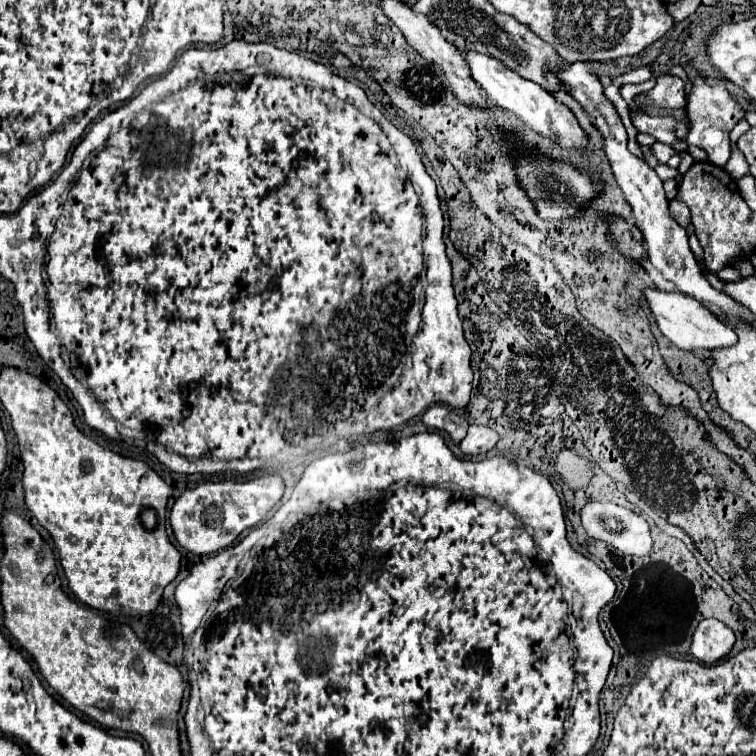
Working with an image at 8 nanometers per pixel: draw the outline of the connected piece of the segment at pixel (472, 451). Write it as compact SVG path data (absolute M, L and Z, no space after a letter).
M473 424L473 426L469 426L469 432L467 432L467 436L461 440L459 448L461 448L461 452L467 454L467 456L477 456L477 454L489 452L489 450L497 444L497 440L499 440L497 432L493 432L493 430L487 428L487 426L477 426L477 424Z

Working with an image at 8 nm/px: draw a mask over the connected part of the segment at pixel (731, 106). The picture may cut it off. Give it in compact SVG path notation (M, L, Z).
M685 66L687 78L691 82L691 90L687 94L687 114L691 120L691 132L687 136L689 146L699 146L707 152L707 160L715 166L725 166L731 156L730 132L734 126L744 117L745 111L727 92L725 84L717 80L711 84L695 66Z

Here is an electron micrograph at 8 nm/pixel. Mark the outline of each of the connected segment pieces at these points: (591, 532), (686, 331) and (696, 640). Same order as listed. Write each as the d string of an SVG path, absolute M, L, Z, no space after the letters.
M587 502L581 510L581 524L583 524L589 538L603 540L603 542L615 546L617 550L621 550L623 554L645 556L653 546L653 540L651 540L651 534L649 534L649 524L641 516L637 516L635 512L621 508L617 504Z
M643 288L643 298L647 300L649 310L651 310L659 330L681 350L709 352L713 348L731 346L731 344L737 342L735 332L731 328L727 328L707 306L693 300L691 296L681 294L679 290L663 292L663 290L657 290L657 288Z
M701 620L693 632L691 654L697 662L713 664L721 660L735 644L735 634L719 620Z

